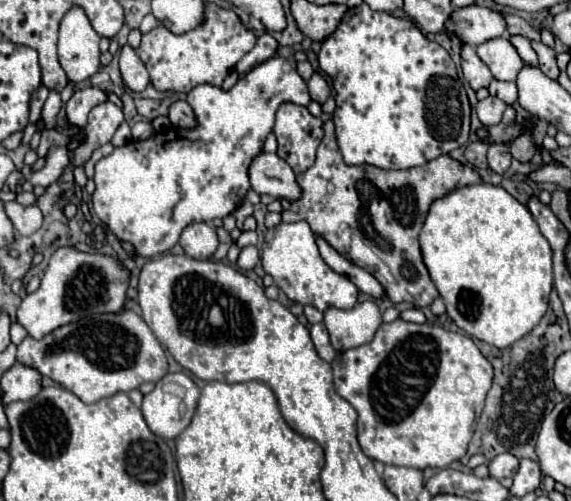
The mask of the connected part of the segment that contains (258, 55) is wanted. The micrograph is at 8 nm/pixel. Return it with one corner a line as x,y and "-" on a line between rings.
262,34
256,42
256,46
234,66
234,72
238,72
240,76
246,74
250,68
254,68
256,64
272,58
276,54
276,48
278,48
278,42
270,36
270,34

